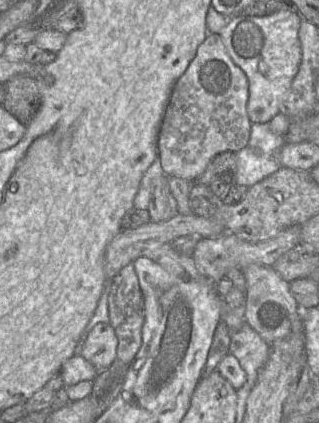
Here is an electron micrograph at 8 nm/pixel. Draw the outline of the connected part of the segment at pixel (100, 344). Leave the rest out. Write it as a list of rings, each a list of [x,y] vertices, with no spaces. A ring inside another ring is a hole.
[[[110,323],[97,324],[88,334],[80,355],[97,369],[108,368],[117,359],[118,339]]]

